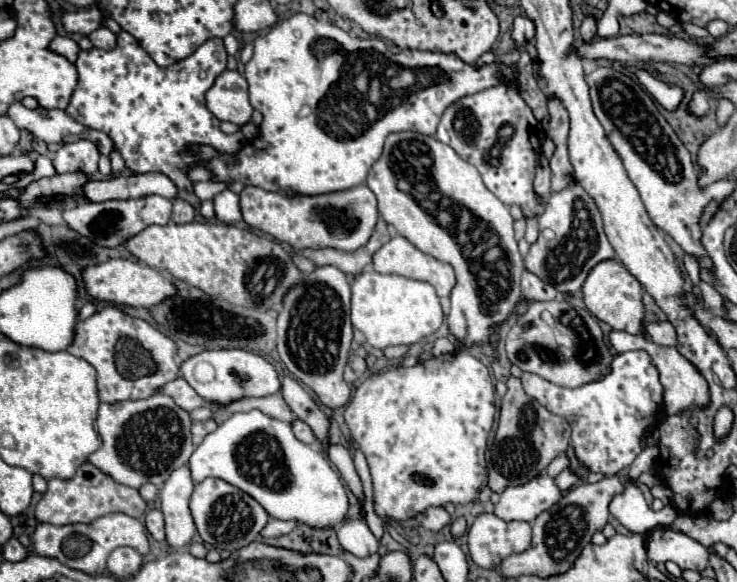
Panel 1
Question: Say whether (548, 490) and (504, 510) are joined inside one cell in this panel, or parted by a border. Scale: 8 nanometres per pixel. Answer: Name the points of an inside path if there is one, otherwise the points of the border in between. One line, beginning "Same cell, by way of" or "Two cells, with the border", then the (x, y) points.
Same cell, by way of (526, 504)

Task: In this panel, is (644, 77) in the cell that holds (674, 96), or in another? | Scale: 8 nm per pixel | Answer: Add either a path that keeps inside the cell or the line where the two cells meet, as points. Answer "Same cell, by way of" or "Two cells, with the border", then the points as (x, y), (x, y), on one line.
Same cell, by way of (659, 89)

